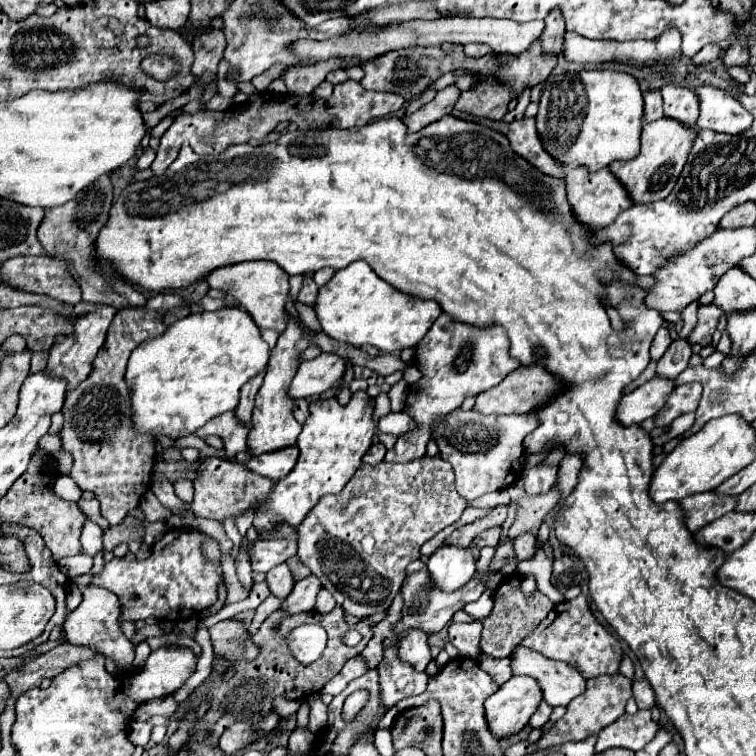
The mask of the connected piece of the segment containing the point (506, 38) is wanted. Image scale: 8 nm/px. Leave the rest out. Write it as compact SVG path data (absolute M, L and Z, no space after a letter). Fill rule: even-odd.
M437 18L437 20L409 20L399 24L389 26L387 30L379 32L353 32L341 38L329 38L329 40L299 40L293 44L293 50L297 50L299 58L313 58L315 62L329 60L333 56L345 58L345 68L353 64L361 64L369 58L381 56L391 50L401 50L409 46L441 46L443 42L453 42L453 44L469 44L469 42L481 42L487 44L493 52L497 54L521 54L525 52L533 42L541 38L545 30L545 22L535 20L535 22L513 22L513 20L493 20L493 18Z

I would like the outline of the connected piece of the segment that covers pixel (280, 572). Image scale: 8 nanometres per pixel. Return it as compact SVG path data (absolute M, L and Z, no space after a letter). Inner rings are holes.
M285 562L281 566L273 566L273 570L267 572L265 580L269 584L269 590L279 598L285 598L293 588L293 576Z

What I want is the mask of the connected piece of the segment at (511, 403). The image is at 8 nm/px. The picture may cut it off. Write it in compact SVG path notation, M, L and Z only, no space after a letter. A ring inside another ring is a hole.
M527 366L517 368L513 374L507 374L505 380L501 380L497 386L481 392L475 396L475 410L481 414L527 414L553 398L561 390L561 384L557 378L553 378L549 372L545 372L541 366Z

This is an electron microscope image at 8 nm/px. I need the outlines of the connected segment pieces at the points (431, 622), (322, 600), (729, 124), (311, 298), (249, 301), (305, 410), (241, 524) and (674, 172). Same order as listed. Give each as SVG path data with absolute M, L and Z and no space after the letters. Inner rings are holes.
M423 568L421 572L415 572L415 574L409 574L405 578L405 584L403 584L403 600L405 600L405 606L403 606L403 618L401 622L395 626L395 632L397 636L407 630L407 628L423 628L425 632L433 634L433 632L439 632L443 626L447 626L453 618L453 614L457 610L461 610L467 602L473 602L477 600L481 594L483 594L483 584L473 578L471 582L467 582L467 586L463 586L461 590L457 592L451 592L451 594L445 594L445 592L439 592L435 588L429 588L429 572L427 568Z
M322 588L317 595L315 610L323 614L329 613L336 606L336 602L329 591Z
M699 86L695 88L695 92L701 102L697 128L725 134L741 134L751 126L753 116L725 90L713 86Z
M305 274L303 278L305 278L305 282L303 282L303 286L301 286L299 294L297 294L297 300L299 300L299 302L303 302L303 304L313 306L313 304L315 304L315 296L317 296L319 286L311 280L311 276L309 276L309 274Z
M265 260L239 262L233 266L221 266L205 276L211 288L219 288L225 294L235 296L235 300L253 316L259 328L273 328L277 332L285 330L285 300L289 294L289 274L281 266Z
M299 398L299 400L295 400L293 414L295 414L295 418L297 418L301 424L303 424L303 422L309 418L309 404L307 404L307 400L305 400L305 398Z
M247 510L243 516L239 516L239 518L235 520L235 526L237 526L239 534L241 534L241 536L245 536L245 534L247 534L247 530L253 526L253 510Z
M659 118L655 122L647 122L643 126L643 134L641 134L639 156L633 160L611 162L609 170L621 180L621 184L627 188L627 192L631 194L631 200L635 204L663 200L673 190L673 186L687 162L689 150L693 146L697 134L699 134L697 128L689 130L689 126L681 126L681 122L673 122L673 118Z

